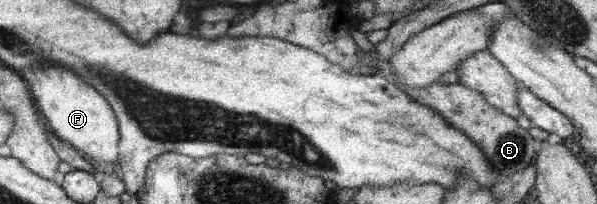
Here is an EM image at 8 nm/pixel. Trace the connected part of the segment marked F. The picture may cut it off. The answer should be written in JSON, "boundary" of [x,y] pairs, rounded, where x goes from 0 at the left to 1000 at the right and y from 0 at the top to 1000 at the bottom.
{"boundary":[[[67,324],[42,338],[44,387],[55,461],[55,490],[79,583],[79,623],[106,691],[112,686],[141,755],[152,799],[198,794],[201,725],[201,623],[188,525],[171,480],[169,456],[134,392],[117,343],[87,343],[94,324]]]}

